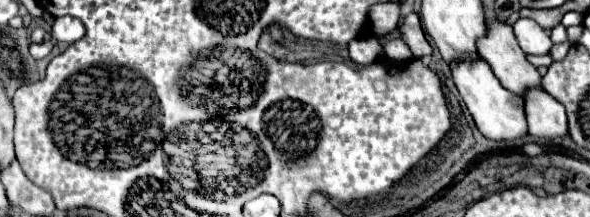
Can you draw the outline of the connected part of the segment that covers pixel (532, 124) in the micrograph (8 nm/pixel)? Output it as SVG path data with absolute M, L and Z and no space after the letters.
M533 89L525 97L525 115L531 137L553 141L569 135L565 107L543 89Z

